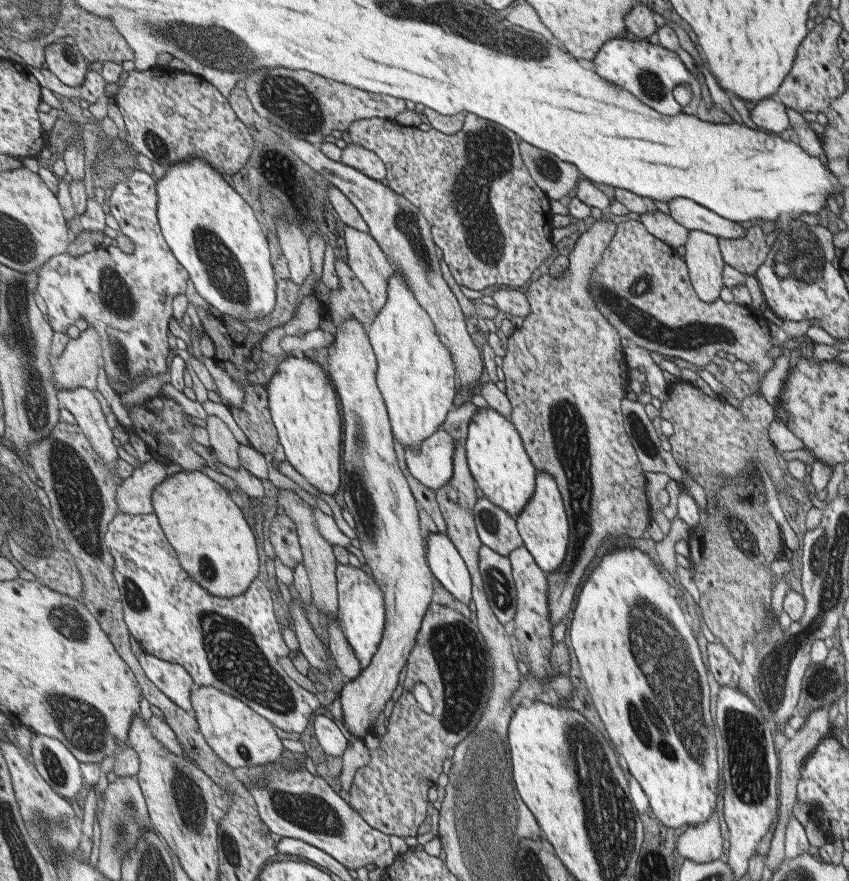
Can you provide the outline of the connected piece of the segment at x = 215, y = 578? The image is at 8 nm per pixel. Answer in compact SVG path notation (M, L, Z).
M180 470L174 475L168 476L162 484L157 486L153 497L155 514L166 532L171 546L175 548L183 568L211 594L223 598L236 597L249 590L255 578L261 570L261 558L259 558L259 546L257 536L251 530L245 514L235 504L227 488L223 488L219 482L209 478L200 471Z

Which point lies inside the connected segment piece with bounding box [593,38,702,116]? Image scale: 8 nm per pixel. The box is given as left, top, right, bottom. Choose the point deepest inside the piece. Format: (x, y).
(649, 71)

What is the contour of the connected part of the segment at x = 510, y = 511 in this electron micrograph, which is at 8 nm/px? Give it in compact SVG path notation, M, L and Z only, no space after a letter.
M491 407L477 408L468 422L464 448L471 476L483 492L483 498L503 509L507 516L517 517L533 494L533 478L536 477L532 462L511 420Z

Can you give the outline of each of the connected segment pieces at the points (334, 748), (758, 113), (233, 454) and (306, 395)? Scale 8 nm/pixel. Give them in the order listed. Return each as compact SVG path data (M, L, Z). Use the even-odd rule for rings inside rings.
M328 714L314 718L314 736L329 756L342 757L351 743L351 737L343 725L337 724Z
M769 97L757 102L759 104L756 104L748 114L753 126L775 133L781 133L790 126L785 112L786 105Z
M217 416L207 417L207 428L211 437L211 448L217 459L228 467L238 469L242 466L239 454L239 440L229 430L229 426Z
M289 356L279 363L274 377L266 384L270 409L280 441L286 450L288 462L309 484L326 495L334 495L341 488L341 452L343 444L343 419L339 410L338 390L327 376L323 366L304 356Z

